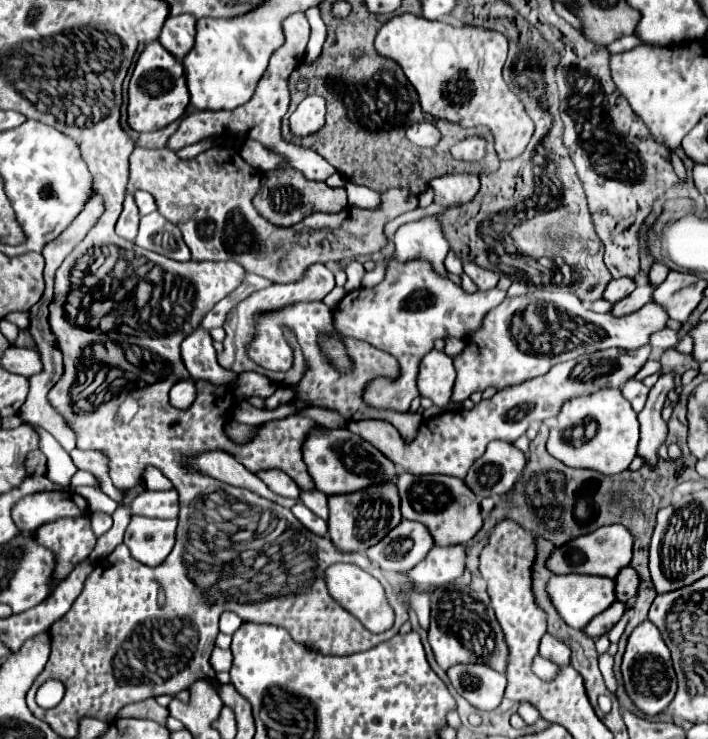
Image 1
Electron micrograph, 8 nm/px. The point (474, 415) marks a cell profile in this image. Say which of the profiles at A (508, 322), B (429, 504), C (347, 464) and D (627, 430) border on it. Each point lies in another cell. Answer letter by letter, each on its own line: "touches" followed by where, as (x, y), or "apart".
A: touches (571, 359)
B: touches (432, 473)
C: touches (373, 446)
D: touches (586, 393)

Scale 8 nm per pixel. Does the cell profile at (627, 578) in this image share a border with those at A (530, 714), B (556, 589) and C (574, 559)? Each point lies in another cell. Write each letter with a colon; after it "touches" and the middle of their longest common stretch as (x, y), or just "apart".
A: apart
B: touches (614, 589)
C: touches (620, 570)

